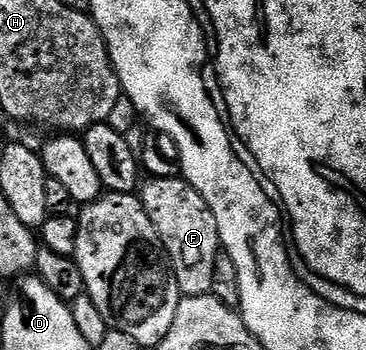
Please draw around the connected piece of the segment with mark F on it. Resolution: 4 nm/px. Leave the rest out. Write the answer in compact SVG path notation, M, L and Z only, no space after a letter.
M182 176L151 177L141 185L141 200L153 227L157 231L159 241L167 253L171 273L177 279L177 287L183 297L206 297L213 287L213 262L221 252L217 219L213 219L213 211L209 203Z

